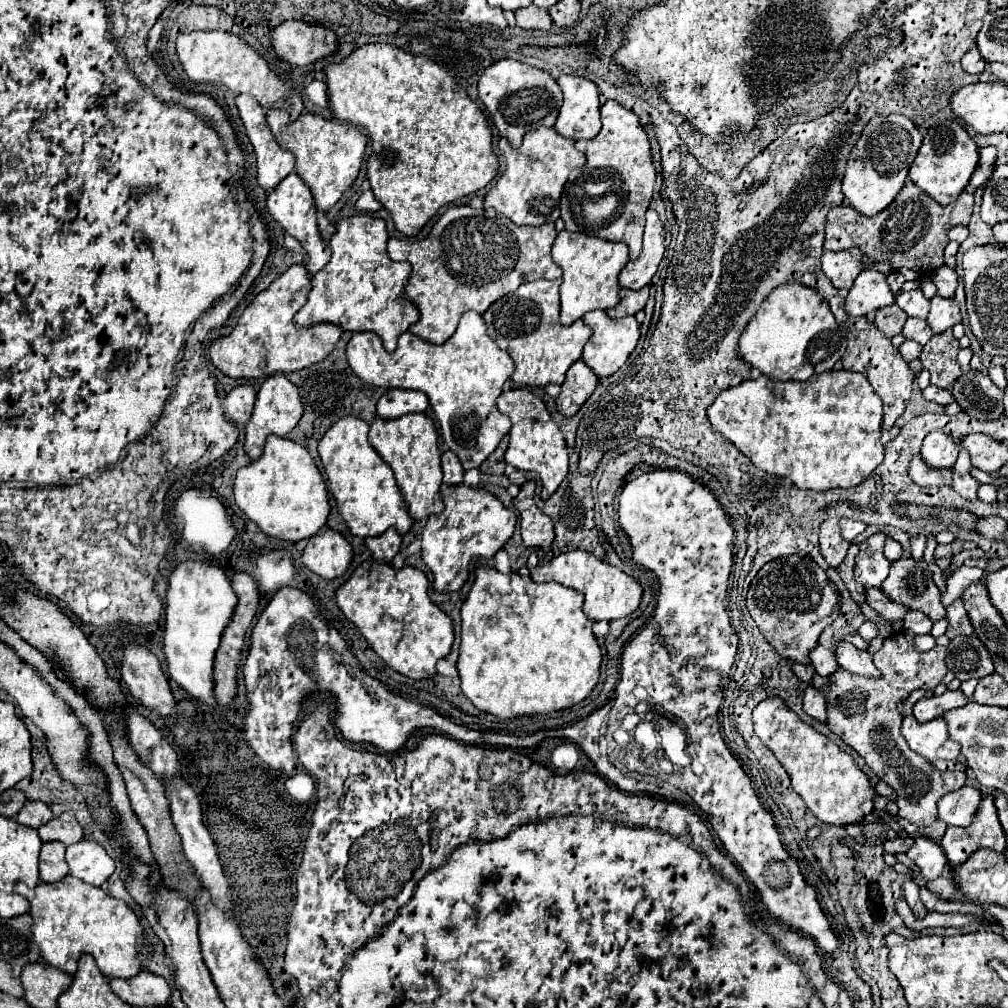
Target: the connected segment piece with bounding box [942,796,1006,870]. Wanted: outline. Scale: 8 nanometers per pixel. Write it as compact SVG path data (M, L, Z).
M986 796L982 800L982 806L978 806L978 814L974 814L974 822L970 826L948 826L946 834L942 836L942 848L946 850L948 866L952 870L966 862L966 858L980 848L1004 853L1006 839L996 816L994 798Z

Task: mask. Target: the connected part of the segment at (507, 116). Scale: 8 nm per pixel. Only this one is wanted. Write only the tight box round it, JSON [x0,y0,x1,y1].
[478,58,562,148]

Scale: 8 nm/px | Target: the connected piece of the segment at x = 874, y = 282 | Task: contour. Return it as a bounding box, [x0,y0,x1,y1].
[844,268,894,316]

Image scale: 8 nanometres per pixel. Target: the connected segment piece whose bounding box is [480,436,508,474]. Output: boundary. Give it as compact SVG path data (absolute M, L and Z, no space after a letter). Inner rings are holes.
M504 436L502 442L498 444L496 452L490 454L490 458L486 458L486 462L482 462L480 470L482 470L484 474L504 474L504 466L506 466L506 462L504 462L504 452L506 452L506 446L508 446L508 436Z

